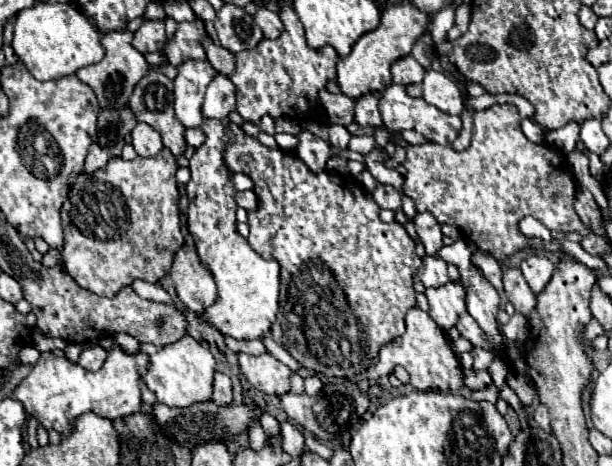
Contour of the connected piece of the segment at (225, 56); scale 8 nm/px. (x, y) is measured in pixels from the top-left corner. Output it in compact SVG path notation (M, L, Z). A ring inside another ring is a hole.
M204 36L204 52L206 52L206 58L208 62L216 68L216 72L224 74L226 78L230 78L234 74L234 68L236 68L236 58L230 50L214 44L214 40L210 36Z

